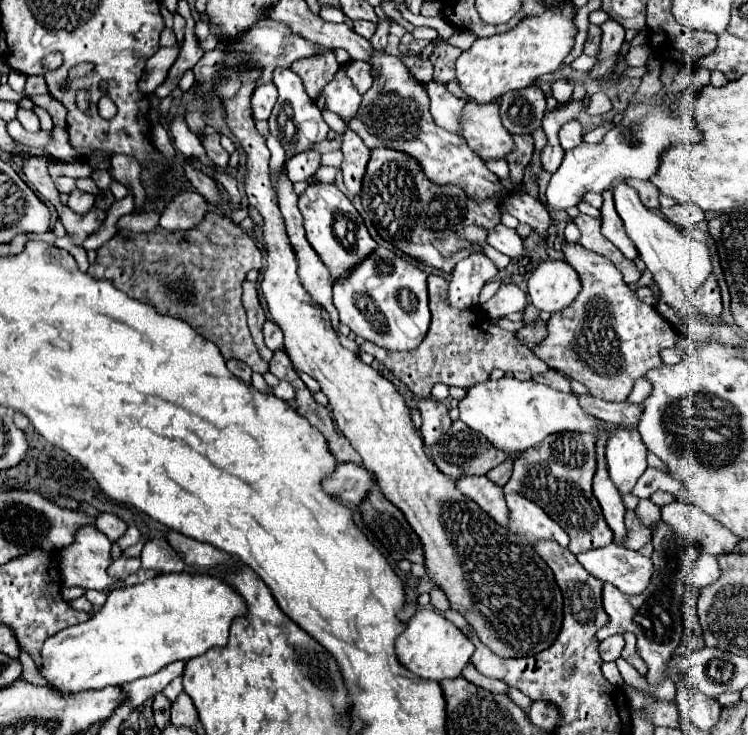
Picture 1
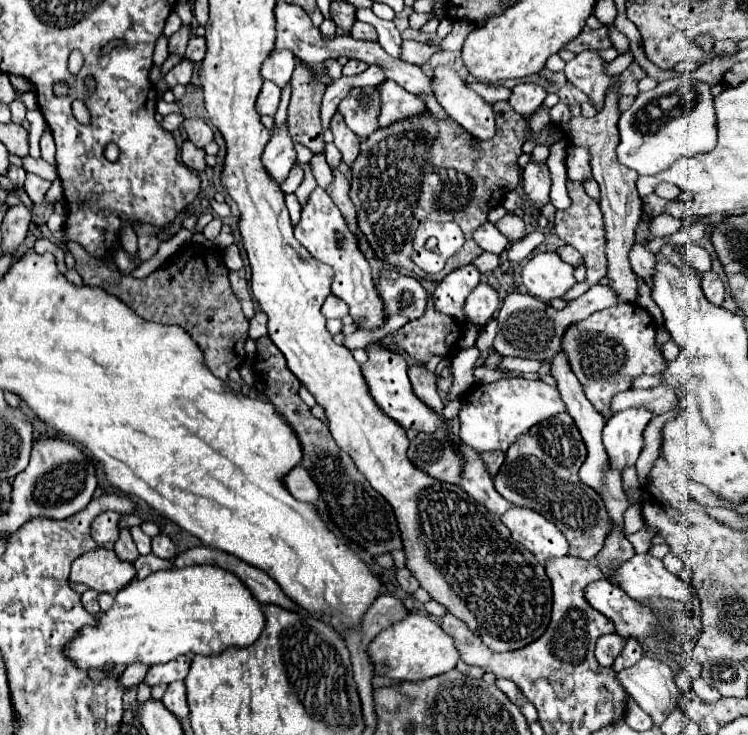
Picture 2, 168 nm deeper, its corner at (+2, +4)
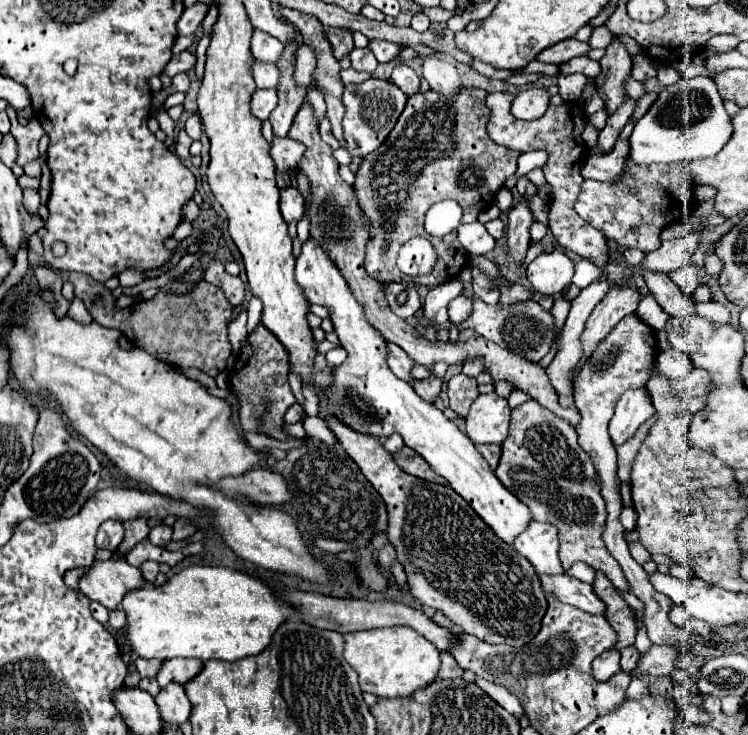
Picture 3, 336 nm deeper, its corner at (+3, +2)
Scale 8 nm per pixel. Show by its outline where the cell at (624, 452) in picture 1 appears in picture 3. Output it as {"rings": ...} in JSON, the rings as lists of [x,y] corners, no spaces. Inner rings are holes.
{"rings":[[[644,389],[626,391],[624,397],[620,397],[614,417],[608,423],[608,433],[612,437],[614,447],[620,447],[628,439],[632,439],[636,429],[652,415],[654,415],[654,407],[650,397],[644,393]]]}

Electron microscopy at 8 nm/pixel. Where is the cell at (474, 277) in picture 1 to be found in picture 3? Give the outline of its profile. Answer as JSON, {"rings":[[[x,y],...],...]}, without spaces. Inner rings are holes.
{"rings":[[[460,279],[448,281],[444,285],[436,285],[428,291],[428,297],[424,299],[424,315],[434,321],[442,323],[448,319],[448,303],[464,293],[464,283]]]}

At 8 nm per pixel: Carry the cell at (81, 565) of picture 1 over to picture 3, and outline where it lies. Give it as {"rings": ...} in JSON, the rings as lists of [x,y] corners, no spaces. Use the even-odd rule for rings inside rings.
{"rings":[[[126,559],[94,561],[80,577],[80,591],[108,609],[116,609],[130,589],[138,589],[142,585],[144,577],[140,569],[128,565]]]}

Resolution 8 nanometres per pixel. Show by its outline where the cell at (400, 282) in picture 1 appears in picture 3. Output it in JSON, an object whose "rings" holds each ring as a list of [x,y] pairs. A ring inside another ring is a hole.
{"rings":[[[406,283],[386,285],[386,299],[388,299],[388,305],[392,307],[392,311],[402,319],[414,315],[422,307],[416,287],[406,285]]]}

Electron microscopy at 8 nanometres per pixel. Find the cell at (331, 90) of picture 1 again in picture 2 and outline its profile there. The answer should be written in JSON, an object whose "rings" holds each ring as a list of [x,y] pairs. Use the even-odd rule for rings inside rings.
{"rings":[[[375,87],[351,89],[349,95],[339,103],[339,111],[345,117],[347,127],[363,141],[373,135],[379,125],[377,117],[381,113],[381,97]]]}

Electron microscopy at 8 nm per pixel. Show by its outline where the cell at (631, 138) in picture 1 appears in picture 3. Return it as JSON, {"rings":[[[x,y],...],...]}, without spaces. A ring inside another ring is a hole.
{"rings":[[[710,77],[680,79],[664,87],[658,99],[650,105],[648,113],[634,123],[630,135],[630,161],[636,165],[652,163],[680,163],[704,157],[714,157],[730,139],[732,123],[724,111],[722,97]]]}

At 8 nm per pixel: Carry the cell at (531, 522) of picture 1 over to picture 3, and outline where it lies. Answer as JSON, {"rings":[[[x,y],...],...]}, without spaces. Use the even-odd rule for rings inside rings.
{"rings":[[[530,521],[528,529],[516,537],[514,549],[522,553],[538,573],[560,575],[564,567],[558,557],[558,531],[554,525]]]}

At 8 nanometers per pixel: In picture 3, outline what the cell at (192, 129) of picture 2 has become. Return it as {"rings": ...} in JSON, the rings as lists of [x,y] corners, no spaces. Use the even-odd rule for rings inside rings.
{"rings":[[[190,115],[184,123],[184,131],[194,139],[194,141],[200,141],[202,137],[202,121],[198,115]]]}

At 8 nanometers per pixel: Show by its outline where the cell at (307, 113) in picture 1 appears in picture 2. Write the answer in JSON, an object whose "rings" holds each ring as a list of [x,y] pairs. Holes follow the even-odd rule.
{"rings":[[[289,49],[271,51],[269,57],[261,65],[263,79],[269,79],[277,83],[279,87],[285,87],[291,79],[291,73],[295,69],[295,55]]]}

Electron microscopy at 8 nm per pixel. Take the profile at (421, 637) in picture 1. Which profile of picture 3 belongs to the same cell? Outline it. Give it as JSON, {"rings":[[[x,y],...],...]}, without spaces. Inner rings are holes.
{"rings":[[[396,625],[384,629],[354,631],[346,633],[344,641],[344,659],[358,673],[362,691],[374,693],[378,697],[410,697],[414,691],[424,689],[438,677],[440,651],[414,629]]]}

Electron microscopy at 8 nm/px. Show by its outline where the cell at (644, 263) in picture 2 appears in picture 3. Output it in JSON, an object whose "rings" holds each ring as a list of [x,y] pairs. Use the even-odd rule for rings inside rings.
{"rings":[[[644,273],[646,287],[656,297],[658,305],[672,317],[694,317],[694,303],[666,273]]]}

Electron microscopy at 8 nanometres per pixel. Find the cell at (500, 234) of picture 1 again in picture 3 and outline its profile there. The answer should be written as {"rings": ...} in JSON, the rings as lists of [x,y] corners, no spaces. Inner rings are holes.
{"rings":[[[480,221],[460,225],[458,239],[462,247],[468,251],[468,255],[486,255],[496,247],[496,239],[486,231],[486,227]]]}

